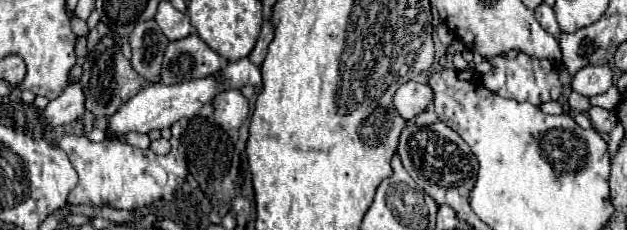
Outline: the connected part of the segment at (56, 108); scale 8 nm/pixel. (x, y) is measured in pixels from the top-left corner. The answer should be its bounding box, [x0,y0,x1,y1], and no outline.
[44,83,84,127]

